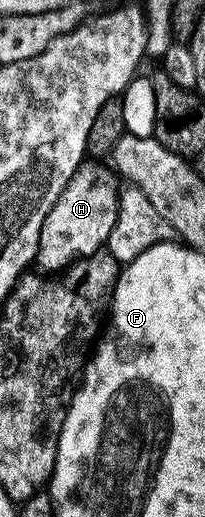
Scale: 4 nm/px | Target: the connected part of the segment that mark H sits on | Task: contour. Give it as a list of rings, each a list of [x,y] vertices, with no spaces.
[[[82,163],[77,167],[62,195],[58,195],[54,207],[50,207],[50,215],[46,215],[42,223],[35,264],[41,265],[48,272],[45,274],[59,274],[73,263],[91,258],[88,257],[91,253],[96,253],[99,249],[101,252],[114,225],[118,200],[117,174],[107,164],[88,164]]]

